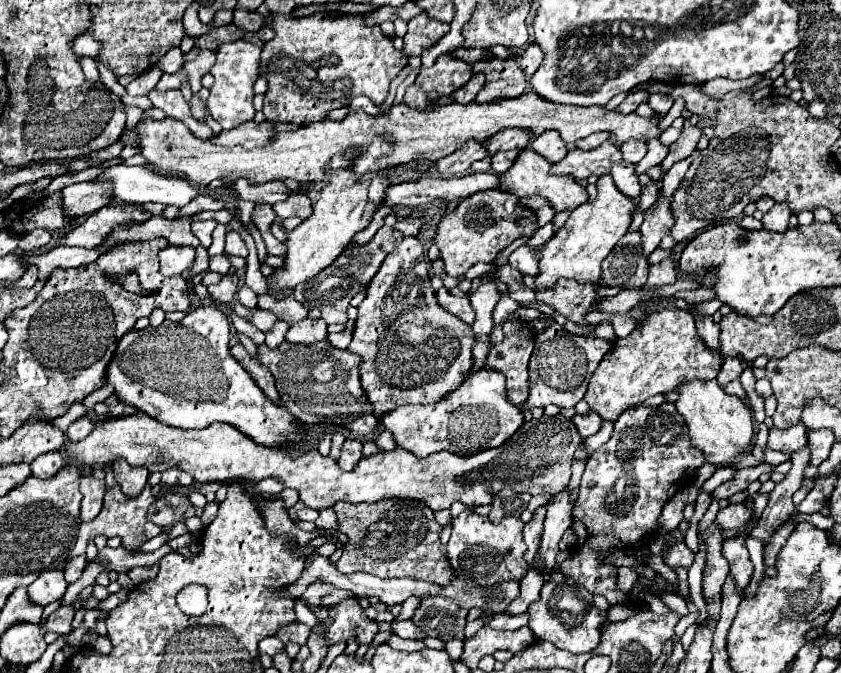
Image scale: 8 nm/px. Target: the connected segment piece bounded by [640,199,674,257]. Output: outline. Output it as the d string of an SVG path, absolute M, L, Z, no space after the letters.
M664 199L656 211L644 213L644 223L640 227L644 257L650 257L650 253L660 245L660 239L668 235L672 225L674 219L670 215L670 199Z

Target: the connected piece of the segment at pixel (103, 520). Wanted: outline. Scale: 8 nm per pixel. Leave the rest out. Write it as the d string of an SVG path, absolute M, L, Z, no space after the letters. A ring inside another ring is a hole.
M114 485L114 489L106 491L104 507L102 507L100 515L98 515L94 521L90 521L90 523L82 523L82 525L80 525L80 533L78 533L76 545L74 545L74 549L70 551L70 555L68 555L66 561L70 561L70 557L84 555L88 541L96 539L98 535L106 535L106 537L116 537L116 535L118 535L118 537L122 537L122 543L124 543L126 549L136 551L144 541L156 537L156 535L162 531L162 527L158 527L158 525L154 525L154 523L150 523L150 521L146 519L146 511L148 511L148 507L150 507L154 501L156 501L156 497L150 493L150 485L146 485L146 489L144 489L138 497L134 497L134 499L124 497L122 491L120 491L120 487Z

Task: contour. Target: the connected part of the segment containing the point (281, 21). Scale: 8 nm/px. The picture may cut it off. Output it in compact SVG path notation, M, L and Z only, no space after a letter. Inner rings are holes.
M236 9L233 12L233 24L245 32L256 32L264 25L272 25L276 37L266 41L260 55L260 75L268 79L268 91L264 99L264 117L266 121L280 123L296 123L308 125L314 121L322 121L330 109L338 109L348 105L356 95L366 95L374 105L382 105L388 97L390 81L400 73L400 69L408 63L402 51L398 51L390 37L382 35L380 27L366 27L358 15L346 15L338 19L324 19L322 13L310 17L292 17L292 14L273 13L262 17L256 11Z

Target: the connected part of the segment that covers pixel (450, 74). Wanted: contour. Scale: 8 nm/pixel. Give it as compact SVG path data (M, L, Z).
M444 53L436 59L434 67L420 71L416 85L420 85L424 93L436 91L438 95L452 95L456 89L466 85L472 75L472 65L452 57L452 53Z

